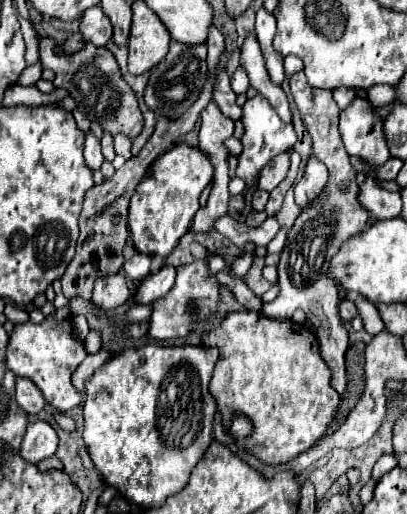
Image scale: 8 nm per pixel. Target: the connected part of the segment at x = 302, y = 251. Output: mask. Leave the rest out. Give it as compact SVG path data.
M297 73L289 79L291 97L301 113L303 125L313 139L313 157L317 157L329 171L329 181L325 185L323 197L309 207L309 211L301 211L295 225L291 227L285 249L281 253L281 261L277 267L279 277L279 295L275 301L261 307L261 313L269 319L291 319L295 309L303 309L307 319L315 325L315 335L321 347L321 357L329 365L333 379L331 385L339 395L345 391L345 351L347 351L347 329L339 317L339 285L333 277L329 277L329 265L333 255L341 249L341 245L361 235L367 227L369 213L359 203L359 185L353 175L353 167L349 167L349 155L343 149L339 139L339 107L329 91L315 91L307 85L305 75Z

